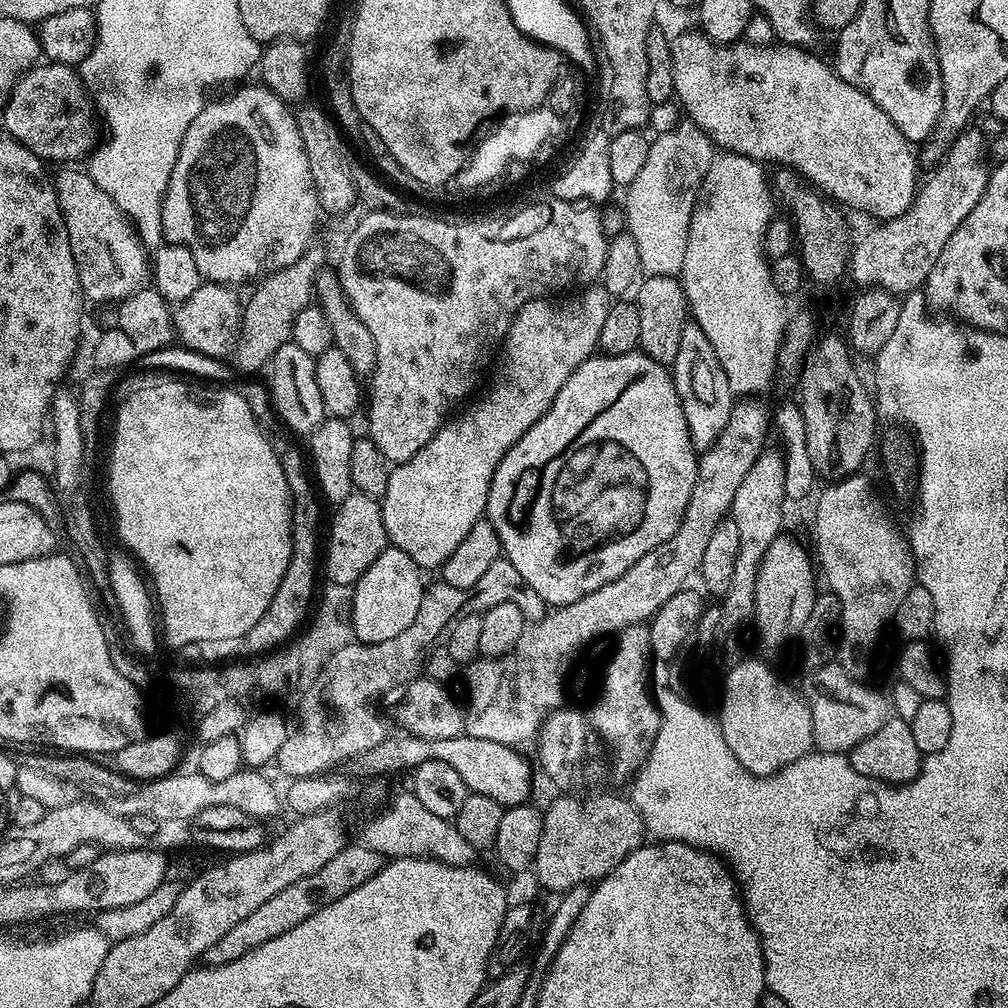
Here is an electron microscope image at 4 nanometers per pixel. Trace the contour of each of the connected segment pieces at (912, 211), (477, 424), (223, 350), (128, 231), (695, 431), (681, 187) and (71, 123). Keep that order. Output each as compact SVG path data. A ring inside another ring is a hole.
M969 126L952 141L946 155L939 164L931 169L928 181L919 185L916 197L910 207L898 218L877 223L860 241L855 241L850 252L850 276L860 283L861 289L885 288L893 294L907 294L923 289L930 270L934 270L934 262L938 262L938 254L942 254L950 234L962 224L962 218L974 210L978 198L982 196L988 185L989 165L984 165L984 136L975 126Z
M588 286L573 296L576 296L573 300L545 298L526 302L526 306L522 306L513 318L502 345L504 372L508 377L498 381L477 404L469 403L469 408L461 416L453 415L445 420L434 438L430 438L430 442L426 442L414 458L391 469L380 506L388 542L391 547L410 554L422 570L443 569L454 550L458 550L462 538L470 534L470 526L485 515L490 482L498 462L514 447L518 438L522 438L522 434L526 434L526 430L530 430L530 426L534 426L534 422L550 410L558 390L566 386L566 378L570 378L570 374L574 374L574 370L578 370L578 366L597 351L610 295L603 286Z
M202 282L192 296L179 303L173 311L173 329L179 343L202 355L219 359L227 357L243 321L243 303L235 292L229 285Z
M62 170L53 179L53 188L59 208L62 210L67 237L70 239L71 254L74 255L75 269L85 299L89 302L110 302L114 304L138 292L150 278L148 250L141 242L132 222L117 203L90 176L87 171Z
M689 322L684 327L678 345L678 358L674 358L670 371L682 402L682 414L686 414L690 442L697 453L703 454L718 434L722 434L732 413L734 393L730 390L730 382L726 382L726 370L722 370L722 362L718 362L718 354L714 354L714 346L710 346L710 338L706 338L702 326Z
M681 122L671 132L661 132L652 140L646 166L638 178L626 186L624 216L628 219L631 243L638 246L642 265L649 276L677 275L685 260L692 209L706 170L714 159L712 140L691 122Z
M40 62L29 68L13 86L2 112L2 126L6 131L45 161L83 161L94 147L90 100L84 91L80 73L73 65Z

